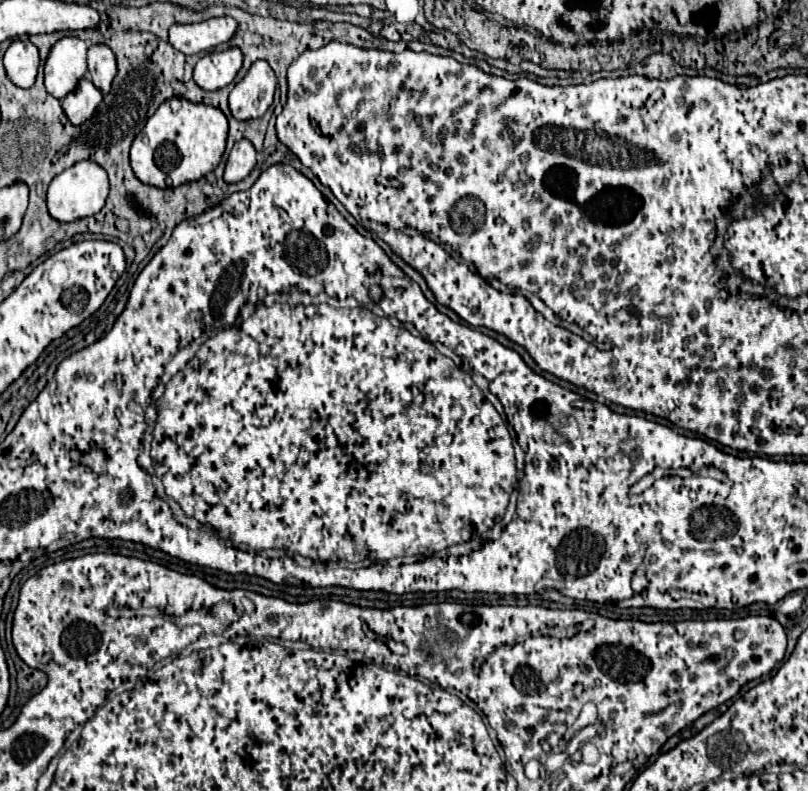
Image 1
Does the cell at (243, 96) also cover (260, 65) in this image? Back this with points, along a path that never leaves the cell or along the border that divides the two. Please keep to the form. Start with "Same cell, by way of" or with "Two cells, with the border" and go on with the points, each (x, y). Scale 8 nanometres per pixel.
Same cell, by way of (254, 82)

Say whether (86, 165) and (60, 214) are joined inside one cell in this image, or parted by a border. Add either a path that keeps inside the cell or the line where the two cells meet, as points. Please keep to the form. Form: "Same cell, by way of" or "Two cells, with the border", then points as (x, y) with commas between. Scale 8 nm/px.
Same cell, by way of (72, 190)

